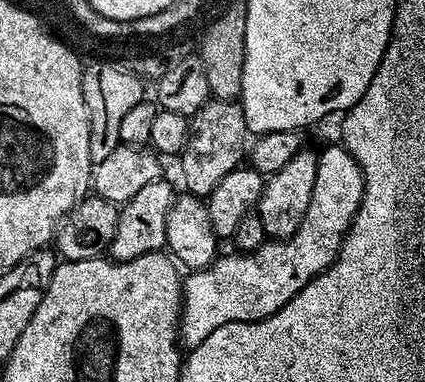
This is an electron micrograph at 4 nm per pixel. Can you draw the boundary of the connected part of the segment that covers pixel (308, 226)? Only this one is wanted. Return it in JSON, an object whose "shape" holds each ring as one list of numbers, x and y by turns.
{"shape":[[318,166,313,195,301,226,287,240,266,240,253,252,220,254,208,268,186,273,179,339,184,349,201,346,213,330,229,322,253,322,271,317,288,304,317,274,330,268,342,248,364,194,364,172]]}

